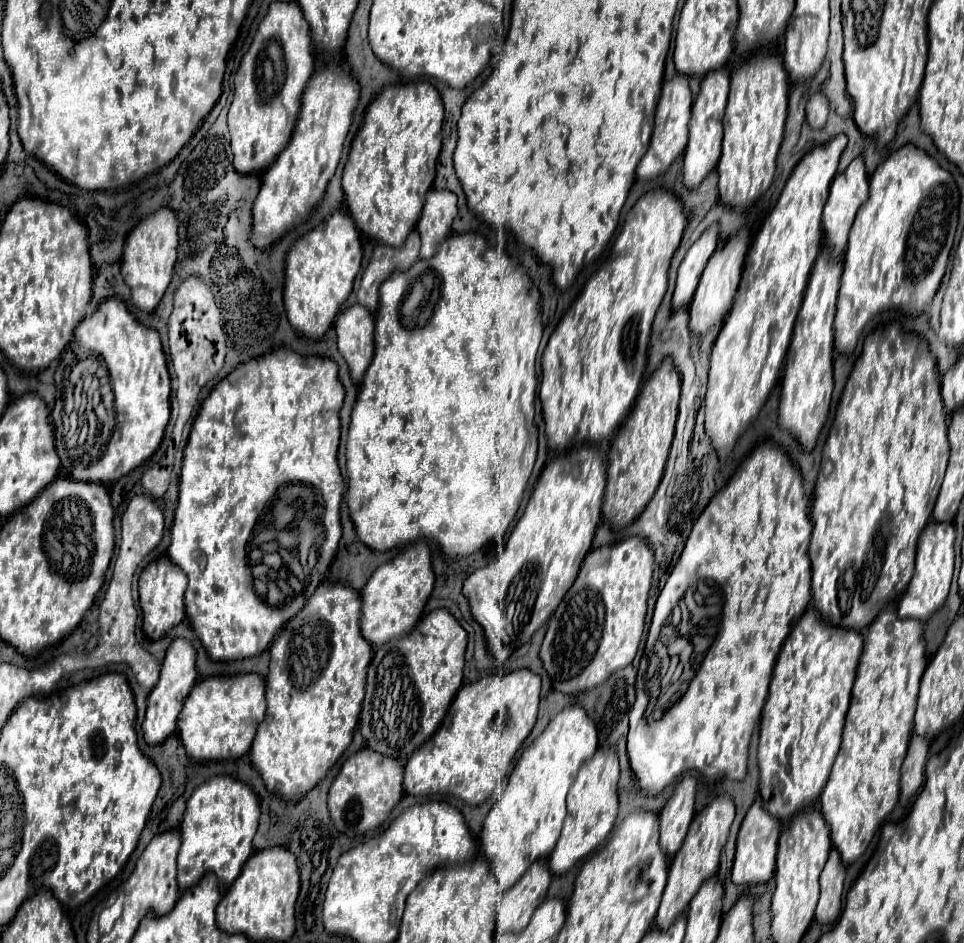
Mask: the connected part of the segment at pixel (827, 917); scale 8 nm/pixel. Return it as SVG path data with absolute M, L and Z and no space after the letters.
M833 848L829 854L829 860L821 872L821 898L817 904L815 920L817 922L835 922L841 912L841 894L843 894L843 878L845 878L845 866Z

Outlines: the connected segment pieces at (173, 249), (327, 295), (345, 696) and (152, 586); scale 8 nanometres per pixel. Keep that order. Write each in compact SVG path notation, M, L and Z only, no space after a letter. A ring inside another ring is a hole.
M161 208L155 214L143 218L129 234L121 260L121 274L131 290L133 304L143 312L153 312L161 302L167 286L173 278L173 266L177 260L177 226L179 220L169 208Z
M335 212L321 226L301 236L287 254L285 310L295 330L311 340L321 340L333 326L341 304L349 298L361 268L361 240L355 222L345 212Z
M343 582L321 584L307 600L305 608L287 622L285 630L277 634L269 648L271 666L265 678L267 716L253 740L251 762L261 774L267 790L279 794L285 798L285 802L297 802L297 798L305 798L305 794L327 776L329 768L339 760L353 740L365 692L367 666L373 654L369 642L361 636L359 618L361 598L353 588Z
M159 558L151 562L139 578L139 604L143 610L143 632L151 640L163 638L171 628L175 628L185 618L183 592L187 588L187 578L179 566L173 566L169 558Z

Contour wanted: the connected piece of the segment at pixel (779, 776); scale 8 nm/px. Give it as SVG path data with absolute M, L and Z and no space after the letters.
M809 606L779 652L761 716L759 792L765 810L781 822L813 804L841 746L851 688L863 652L863 634L825 622Z

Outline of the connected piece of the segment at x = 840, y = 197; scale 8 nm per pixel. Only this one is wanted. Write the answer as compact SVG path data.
M855 158L843 172L843 180L833 180L831 192L823 210L823 232L825 242L837 254L843 256L847 248L849 228L859 206L869 198L869 178L865 172L863 158Z

